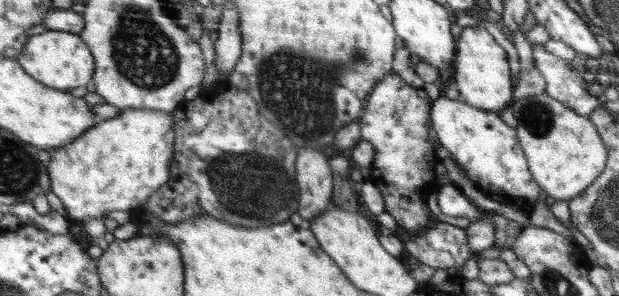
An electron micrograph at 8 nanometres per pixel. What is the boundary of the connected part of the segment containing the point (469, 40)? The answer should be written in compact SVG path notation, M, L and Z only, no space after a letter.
M464 27L458 41L458 60L455 62L455 81L460 98L469 105L485 111L501 111L513 99L511 87L511 71L507 63L507 55L499 43L485 31L484 27Z

